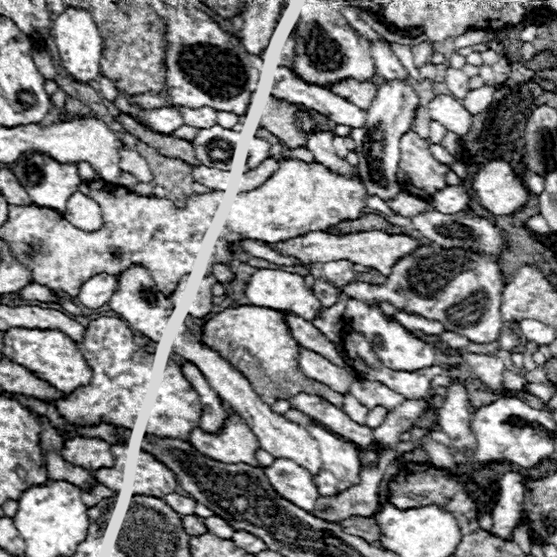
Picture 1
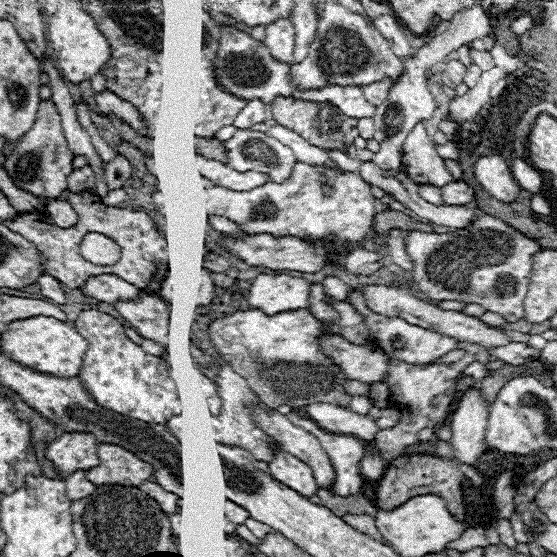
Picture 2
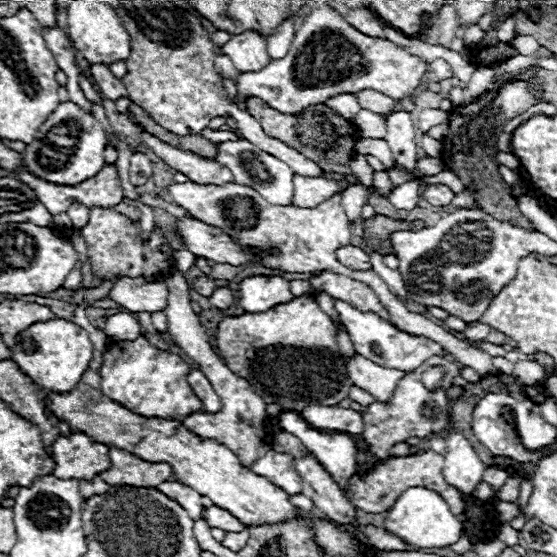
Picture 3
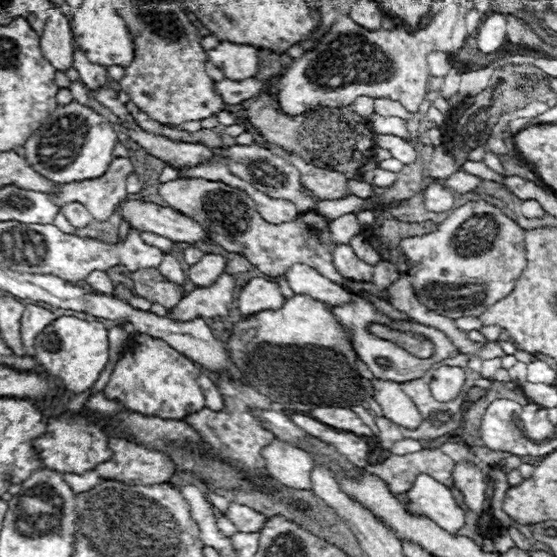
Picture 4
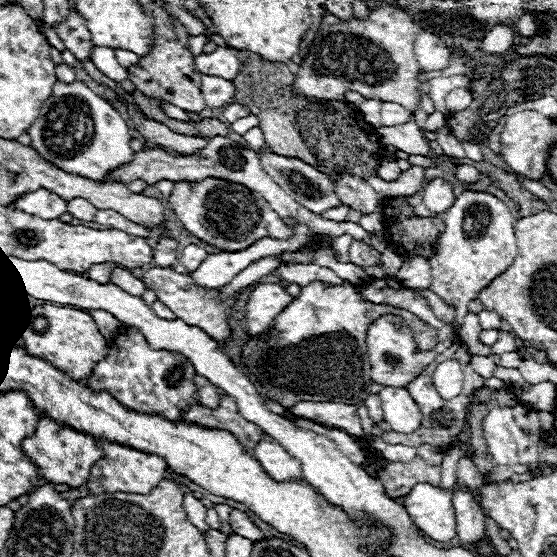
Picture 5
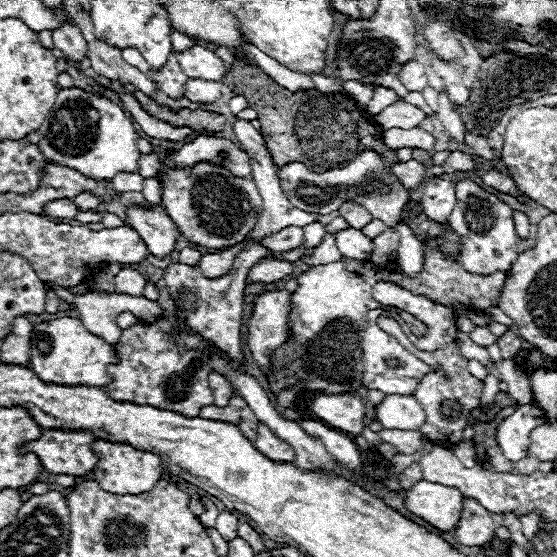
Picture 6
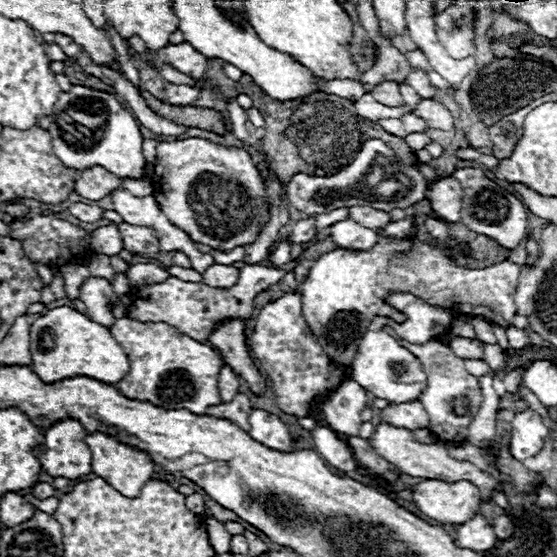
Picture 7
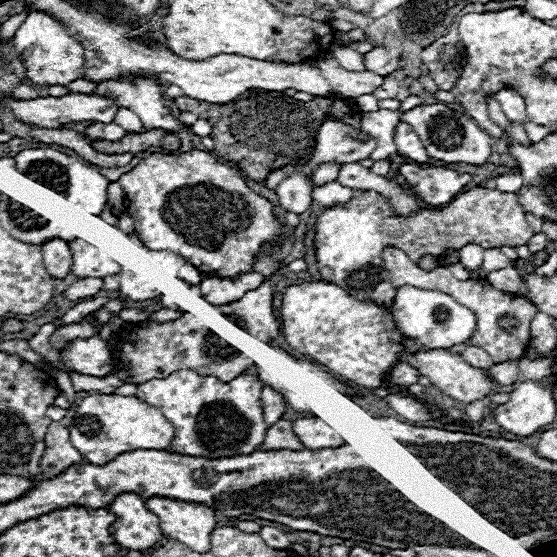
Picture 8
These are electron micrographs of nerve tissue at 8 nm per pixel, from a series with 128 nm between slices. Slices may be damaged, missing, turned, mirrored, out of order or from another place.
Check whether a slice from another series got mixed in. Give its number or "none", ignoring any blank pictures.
none

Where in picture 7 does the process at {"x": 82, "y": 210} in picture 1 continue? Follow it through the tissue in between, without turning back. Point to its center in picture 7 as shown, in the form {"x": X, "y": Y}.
{"x": 93, "y": 185}

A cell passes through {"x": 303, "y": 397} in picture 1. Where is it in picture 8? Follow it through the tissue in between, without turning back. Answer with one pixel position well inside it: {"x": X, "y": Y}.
{"x": 404, "y": 375}

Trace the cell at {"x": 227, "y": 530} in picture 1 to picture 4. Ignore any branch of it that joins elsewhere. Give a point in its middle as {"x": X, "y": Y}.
{"x": 245, "y": 520}

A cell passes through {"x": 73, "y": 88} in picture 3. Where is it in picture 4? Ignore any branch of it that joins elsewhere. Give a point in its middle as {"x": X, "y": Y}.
{"x": 57, "y": 39}

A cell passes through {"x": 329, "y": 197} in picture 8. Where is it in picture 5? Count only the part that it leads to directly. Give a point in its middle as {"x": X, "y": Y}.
{"x": 363, "y": 256}

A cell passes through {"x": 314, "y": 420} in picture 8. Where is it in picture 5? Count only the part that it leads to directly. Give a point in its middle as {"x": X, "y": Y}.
{"x": 272, "y": 457}

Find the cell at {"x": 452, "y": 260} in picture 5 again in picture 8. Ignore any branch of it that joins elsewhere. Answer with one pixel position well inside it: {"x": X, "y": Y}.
{"x": 447, "y": 135}

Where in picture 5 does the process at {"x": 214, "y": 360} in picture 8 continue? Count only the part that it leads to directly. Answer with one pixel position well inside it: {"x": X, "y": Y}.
{"x": 304, "y": 275}

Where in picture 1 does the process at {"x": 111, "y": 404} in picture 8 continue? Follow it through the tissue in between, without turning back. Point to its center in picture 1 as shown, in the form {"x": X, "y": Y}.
{"x": 50, "y": 355}

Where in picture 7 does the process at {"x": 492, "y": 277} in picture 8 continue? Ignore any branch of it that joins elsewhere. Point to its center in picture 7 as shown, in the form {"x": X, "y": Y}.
{"x": 478, "y": 368}

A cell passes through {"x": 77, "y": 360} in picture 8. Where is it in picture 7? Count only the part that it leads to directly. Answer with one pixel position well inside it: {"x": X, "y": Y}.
{"x": 98, "y": 295}

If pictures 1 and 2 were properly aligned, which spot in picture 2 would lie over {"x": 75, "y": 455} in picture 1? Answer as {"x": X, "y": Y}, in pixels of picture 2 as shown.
{"x": 67, "y": 454}

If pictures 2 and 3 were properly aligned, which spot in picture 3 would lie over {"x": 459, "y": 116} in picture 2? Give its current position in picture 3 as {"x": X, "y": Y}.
{"x": 448, "y": 117}

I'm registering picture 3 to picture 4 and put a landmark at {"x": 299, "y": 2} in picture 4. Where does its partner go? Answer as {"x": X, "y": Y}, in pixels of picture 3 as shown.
{"x": 290, "y": 0}

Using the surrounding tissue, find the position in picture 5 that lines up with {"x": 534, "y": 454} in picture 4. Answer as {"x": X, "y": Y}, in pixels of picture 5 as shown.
{"x": 528, "y": 461}

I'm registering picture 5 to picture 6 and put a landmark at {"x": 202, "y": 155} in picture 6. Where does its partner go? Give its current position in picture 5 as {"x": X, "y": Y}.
{"x": 208, "y": 155}

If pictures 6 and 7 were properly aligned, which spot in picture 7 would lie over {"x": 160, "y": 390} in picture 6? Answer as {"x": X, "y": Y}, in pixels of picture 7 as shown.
{"x": 158, "y": 387}

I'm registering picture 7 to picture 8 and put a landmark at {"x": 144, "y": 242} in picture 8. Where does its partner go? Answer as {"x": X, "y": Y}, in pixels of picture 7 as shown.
{"x": 158, "y": 206}

